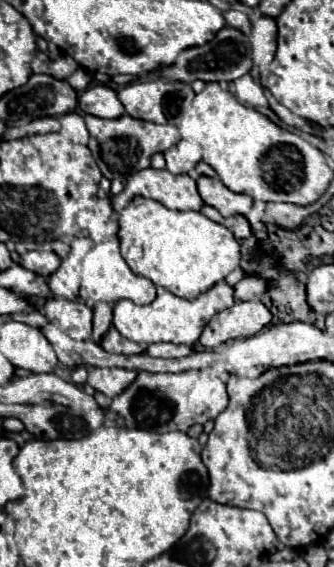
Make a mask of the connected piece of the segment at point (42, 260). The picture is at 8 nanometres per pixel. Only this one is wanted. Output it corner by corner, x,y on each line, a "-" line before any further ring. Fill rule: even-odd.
27,252
21,256
21,266
41,274
41,276
51,276
61,264
61,258
55,252

